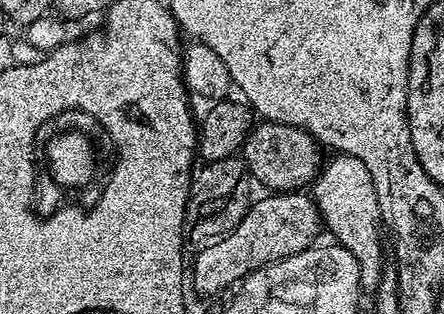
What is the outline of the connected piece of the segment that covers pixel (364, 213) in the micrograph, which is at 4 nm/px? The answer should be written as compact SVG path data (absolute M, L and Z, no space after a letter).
M336 154L322 166L311 187L311 196L317 205L322 222L333 233L332 237L355 255L359 263L360 283L362 290L375 291L381 276L385 272L383 266L383 247L379 233L383 214L380 209L380 194L374 187L374 179L361 159L349 154Z

